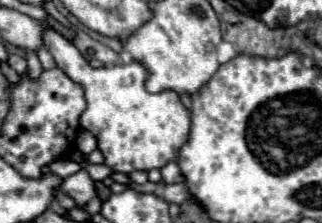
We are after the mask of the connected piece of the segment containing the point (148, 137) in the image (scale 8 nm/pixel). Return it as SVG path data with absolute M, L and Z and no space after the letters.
M48 25L42 31L42 43L52 53L56 65L84 87L88 107L82 113L82 127L98 139L98 149L104 153L110 169L118 173L130 173L134 169L150 171L178 159L178 149L188 137L190 113L176 91L148 93L144 87L146 69L138 63L100 69L90 67L82 53Z

